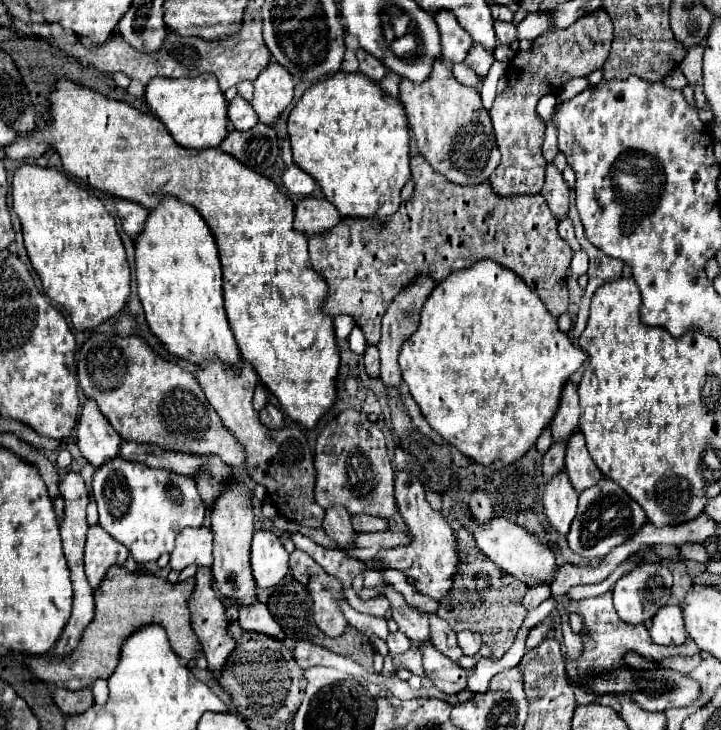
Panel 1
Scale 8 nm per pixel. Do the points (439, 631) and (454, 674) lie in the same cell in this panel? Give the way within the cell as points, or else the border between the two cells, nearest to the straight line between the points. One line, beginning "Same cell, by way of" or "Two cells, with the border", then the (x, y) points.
Two cells, with the border (429, 641), (441, 654), (444, 654), (448, 659), (452, 659), (452, 661), (458, 662)

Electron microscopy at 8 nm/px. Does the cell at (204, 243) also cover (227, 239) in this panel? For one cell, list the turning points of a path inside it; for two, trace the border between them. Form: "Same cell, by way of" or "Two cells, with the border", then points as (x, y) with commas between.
Two cells, with the border (176, 197), (197, 209), (214, 234), (222, 264), (224, 295)

